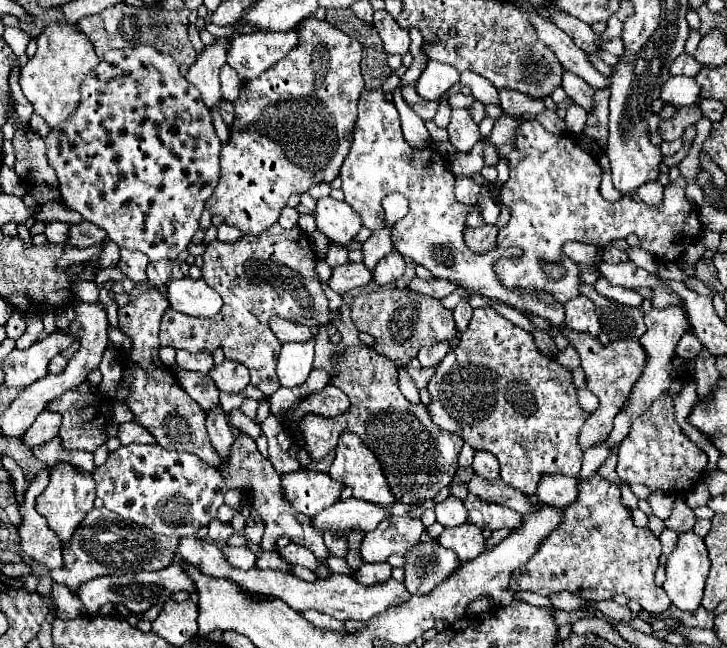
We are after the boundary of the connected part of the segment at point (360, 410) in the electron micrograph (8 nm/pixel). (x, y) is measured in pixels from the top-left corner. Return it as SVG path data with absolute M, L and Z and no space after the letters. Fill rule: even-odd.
M365 344L349 346L343 354L333 356L333 374L329 378L329 386L337 386L349 396L351 406L345 414L339 414L335 418L323 418L323 416L317 416L311 412L311 414L305 414L299 422L283 422L285 430L291 434L291 440L297 446L309 450L309 456L313 462L321 462L337 446L339 434L347 430L347 432L355 432L367 444L367 448L371 452L375 452L375 456L381 462L383 474L387 476L387 482L391 486L391 492L403 504L415 504L415 502L433 498L441 488L445 488L453 482L453 476L459 468L457 456L461 452L463 440L457 434L441 430L437 424L433 424L433 420L423 404L411 404L401 394L401 390L397 386L397 366L393 360L377 354L373 347L365 346Z

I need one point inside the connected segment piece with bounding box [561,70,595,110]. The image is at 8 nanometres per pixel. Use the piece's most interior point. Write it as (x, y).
(577, 90)

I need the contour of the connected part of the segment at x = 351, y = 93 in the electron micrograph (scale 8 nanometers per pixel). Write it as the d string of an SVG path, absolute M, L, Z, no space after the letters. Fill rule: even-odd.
M309 16L309 20L301 20L301 24L297 24L297 32L301 32L301 44L297 48L293 48L293 52L289 52L289 56L285 56L285 60L279 60L273 68L265 70L261 76L257 76L255 80L249 80L241 86L241 94L233 102L235 120L229 128L229 140L221 148L221 178L219 178L219 184L217 184L215 192L205 202L205 210L209 210L211 214L223 216L225 224L239 228L243 234L255 234L257 236L257 234L265 232L265 228L269 228L277 222L281 210L287 206L289 196L303 194L315 184L331 182L339 174L339 168L341 168L341 164L343 164L343 160L345 160L345 156L351 148L353 128L355 128L355 120L357 120L357 102L359 102L359 96L361 96L361 90L363 90L363 76L361 76L361 70L359 70L363 46L353 36L347 36L345 32L331 26L327 20L317 20L315 16Z

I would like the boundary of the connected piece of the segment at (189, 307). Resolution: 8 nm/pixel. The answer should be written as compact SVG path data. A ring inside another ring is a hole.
M191 276L169 280L167 298L173 310L201 318L213 318L223 306L221 296L213 288L209 288L203 278L193 280Z

